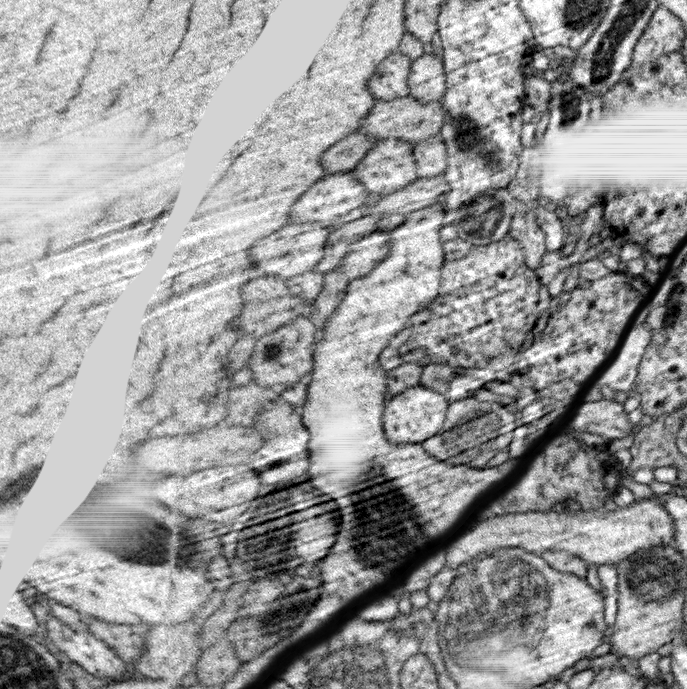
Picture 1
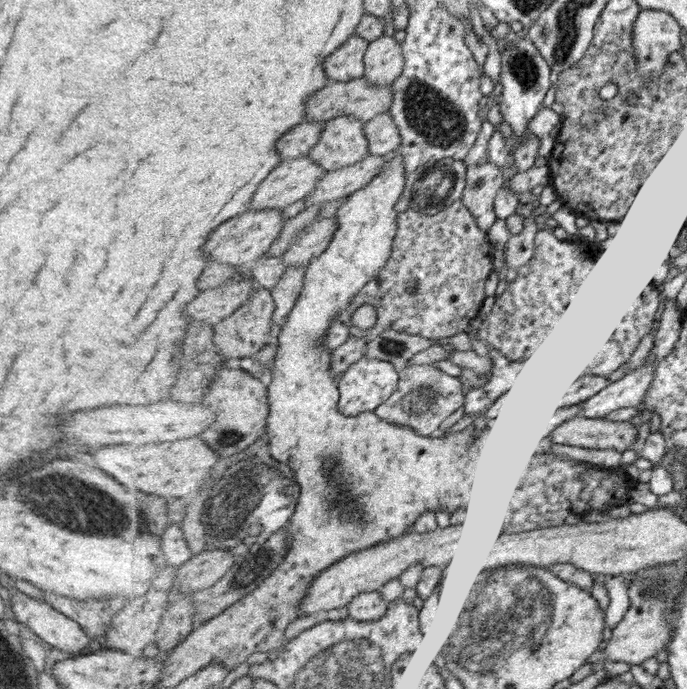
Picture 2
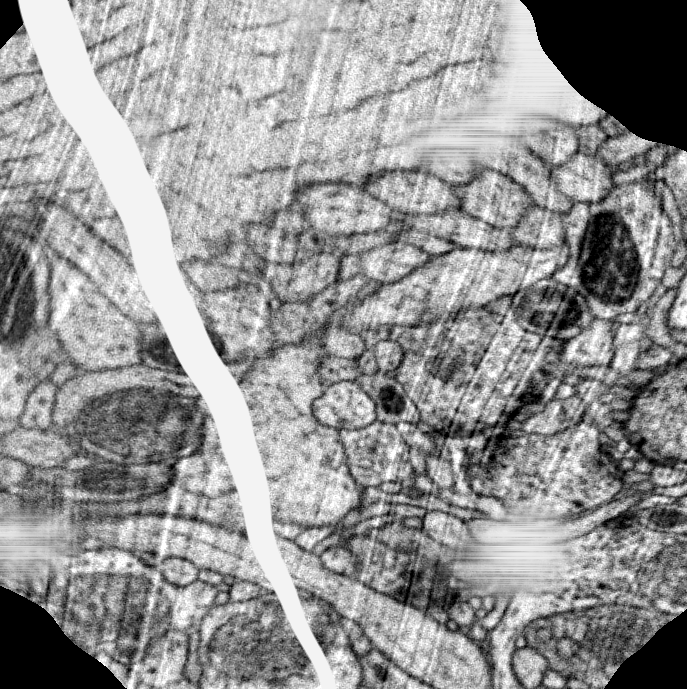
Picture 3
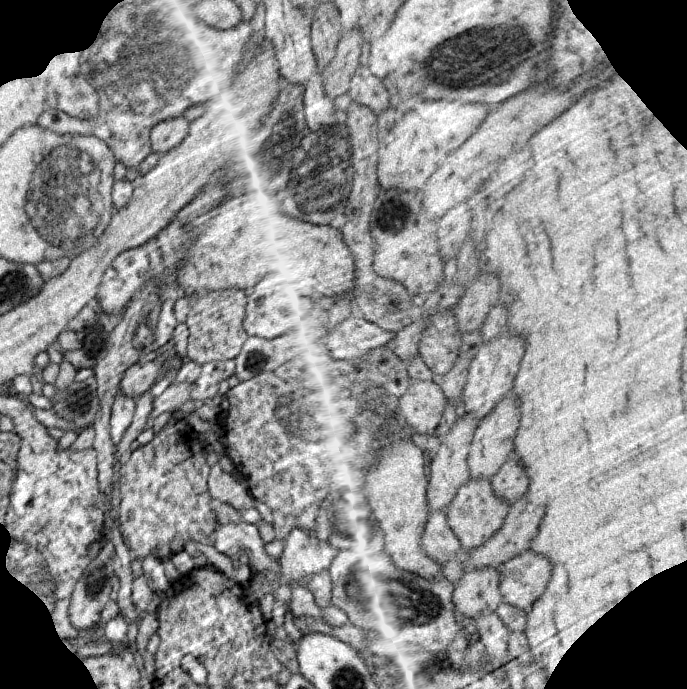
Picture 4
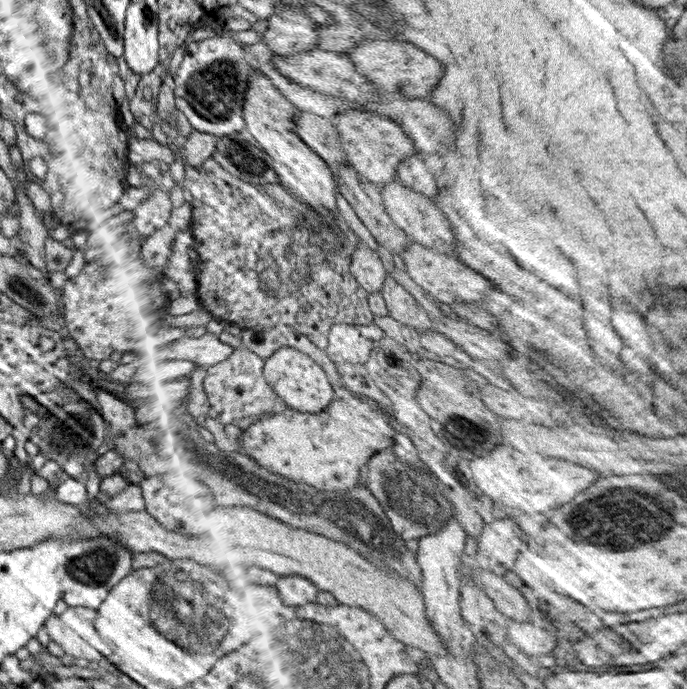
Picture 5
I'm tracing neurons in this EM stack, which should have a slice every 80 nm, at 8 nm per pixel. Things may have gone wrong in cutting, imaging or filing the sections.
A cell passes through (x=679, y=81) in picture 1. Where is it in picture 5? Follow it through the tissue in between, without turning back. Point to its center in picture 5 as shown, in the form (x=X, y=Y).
(x=85, y=146)

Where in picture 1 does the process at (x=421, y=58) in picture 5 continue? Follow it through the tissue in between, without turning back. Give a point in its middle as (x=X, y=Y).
(x=390, y=80)

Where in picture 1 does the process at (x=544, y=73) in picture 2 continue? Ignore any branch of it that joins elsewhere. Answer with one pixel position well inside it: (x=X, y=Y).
(x=569, y=107)

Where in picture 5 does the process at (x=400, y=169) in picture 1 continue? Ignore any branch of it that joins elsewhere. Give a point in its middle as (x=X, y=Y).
(x=376, y=149)

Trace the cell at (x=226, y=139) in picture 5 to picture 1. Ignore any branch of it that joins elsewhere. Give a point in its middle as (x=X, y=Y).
(x=485, y=218)

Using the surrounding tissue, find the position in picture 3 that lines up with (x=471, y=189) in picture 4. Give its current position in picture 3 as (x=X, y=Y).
(x=124, y=259)

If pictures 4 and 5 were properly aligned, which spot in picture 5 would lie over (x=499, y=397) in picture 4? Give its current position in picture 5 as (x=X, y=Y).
(x=423, y=245)

